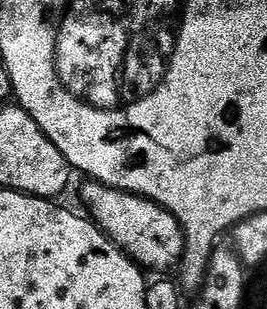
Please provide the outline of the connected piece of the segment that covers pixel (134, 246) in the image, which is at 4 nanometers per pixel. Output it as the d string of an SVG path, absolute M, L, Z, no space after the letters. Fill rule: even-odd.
M85 181L81 187L81 203L86 207L88 218L100 227L113 244L124 251L138 267L150 272L165 273L168 267L176 268L185 250L185 237L177 218L165 207L160 207L151 199L141 195L132 195L129 191L119 191L106 183ZM129 202L141 207L136 211L133 207L125 207Z

